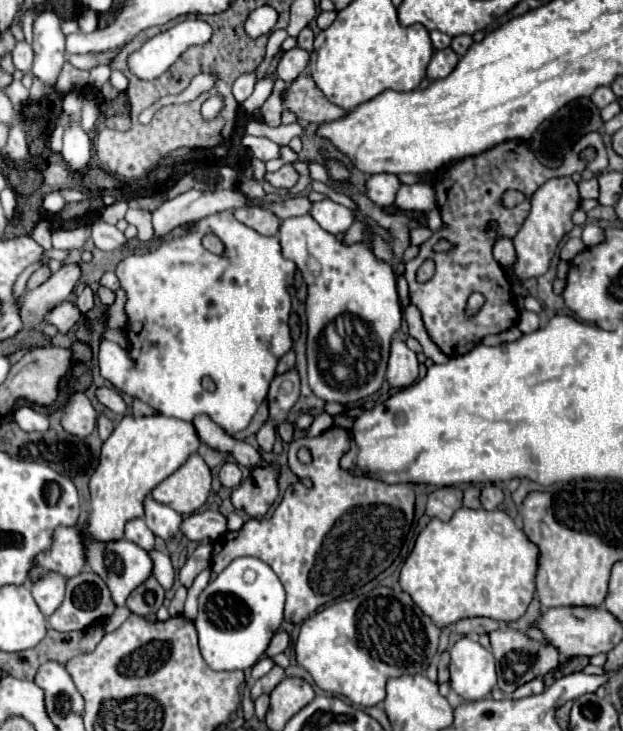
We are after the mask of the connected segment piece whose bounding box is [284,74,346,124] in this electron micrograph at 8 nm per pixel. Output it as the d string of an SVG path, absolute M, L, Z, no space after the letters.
M302 74L288 84L288 90L284 96L284 108L294 112L300 120L316 122L316 124L332 122L346 114L346 110L326 100L326 96L314 86L308 74Z

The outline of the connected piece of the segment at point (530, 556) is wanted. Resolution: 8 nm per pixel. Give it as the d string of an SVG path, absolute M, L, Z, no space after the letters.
M460 508L448 522L440 522L438 518L432 518L428 526L418 534L414 550L406 558L402 570L400 570L400 586L404 592L408 592L434 620L438 628L446 628L462 618L474 618L474 616L488 616L492 620L502 622L514 622L518 620L534 596L534 578L536 578L536 558L538 548L526 538L526 534L516 528L512 518L502 510L470 510Z

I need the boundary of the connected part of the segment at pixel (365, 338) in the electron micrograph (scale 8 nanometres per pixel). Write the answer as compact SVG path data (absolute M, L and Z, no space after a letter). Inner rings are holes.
M310 214L282 220L278 238L282 256L300 268L308 284L306 356L310 390L318 398L342 406L372 396L384 382L390 342L402 322L396 276L390 264L378 260L362 242L344 246L336 236L322 230ZM310 258L320 264L318 276L308 268Z

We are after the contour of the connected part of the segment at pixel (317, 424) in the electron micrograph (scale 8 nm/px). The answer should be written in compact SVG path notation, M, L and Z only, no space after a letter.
M322 412L318 418L314 418L314 422L312 422L312 426L308 430L296 430L294 432L294 438L316 437L318 434L326 432L330 426L332 426L332 416L328 416L326 412Z

